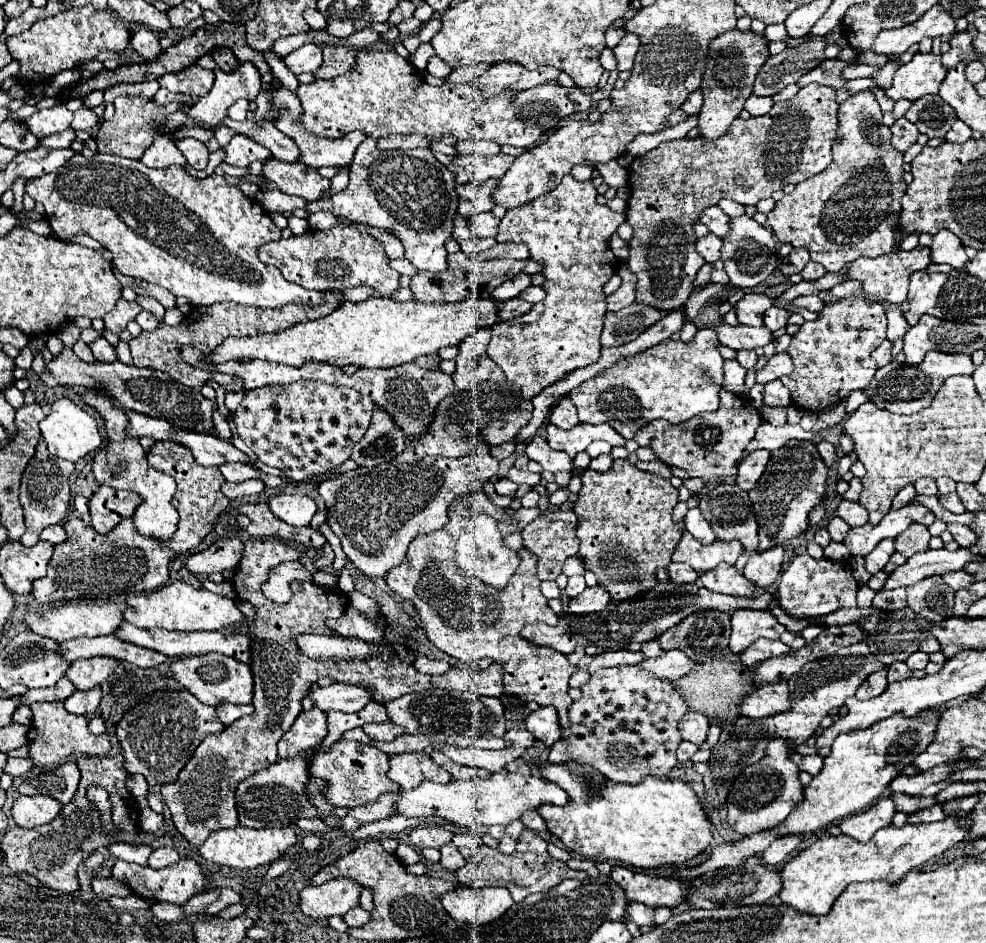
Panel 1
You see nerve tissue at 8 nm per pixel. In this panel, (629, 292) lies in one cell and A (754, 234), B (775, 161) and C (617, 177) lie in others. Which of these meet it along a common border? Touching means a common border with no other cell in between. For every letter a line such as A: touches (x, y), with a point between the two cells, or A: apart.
A: apart
B: touches (629, 270)
C: apart

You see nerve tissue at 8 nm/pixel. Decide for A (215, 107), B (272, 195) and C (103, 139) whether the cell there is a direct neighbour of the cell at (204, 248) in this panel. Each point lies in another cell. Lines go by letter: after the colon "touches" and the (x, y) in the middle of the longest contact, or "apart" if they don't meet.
A: apart
B: touches (262, 207)
C: touches (119, 155)

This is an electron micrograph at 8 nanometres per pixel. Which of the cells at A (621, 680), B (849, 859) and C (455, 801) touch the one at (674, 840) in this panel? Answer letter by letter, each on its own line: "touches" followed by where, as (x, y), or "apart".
A: touches (638, 781)
B: apart
C: touches (561, 789)

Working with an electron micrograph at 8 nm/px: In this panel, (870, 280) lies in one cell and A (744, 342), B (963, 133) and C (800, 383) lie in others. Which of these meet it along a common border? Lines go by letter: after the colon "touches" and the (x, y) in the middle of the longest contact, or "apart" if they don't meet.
A: apart
B: apart
C: touches (872, 296)

